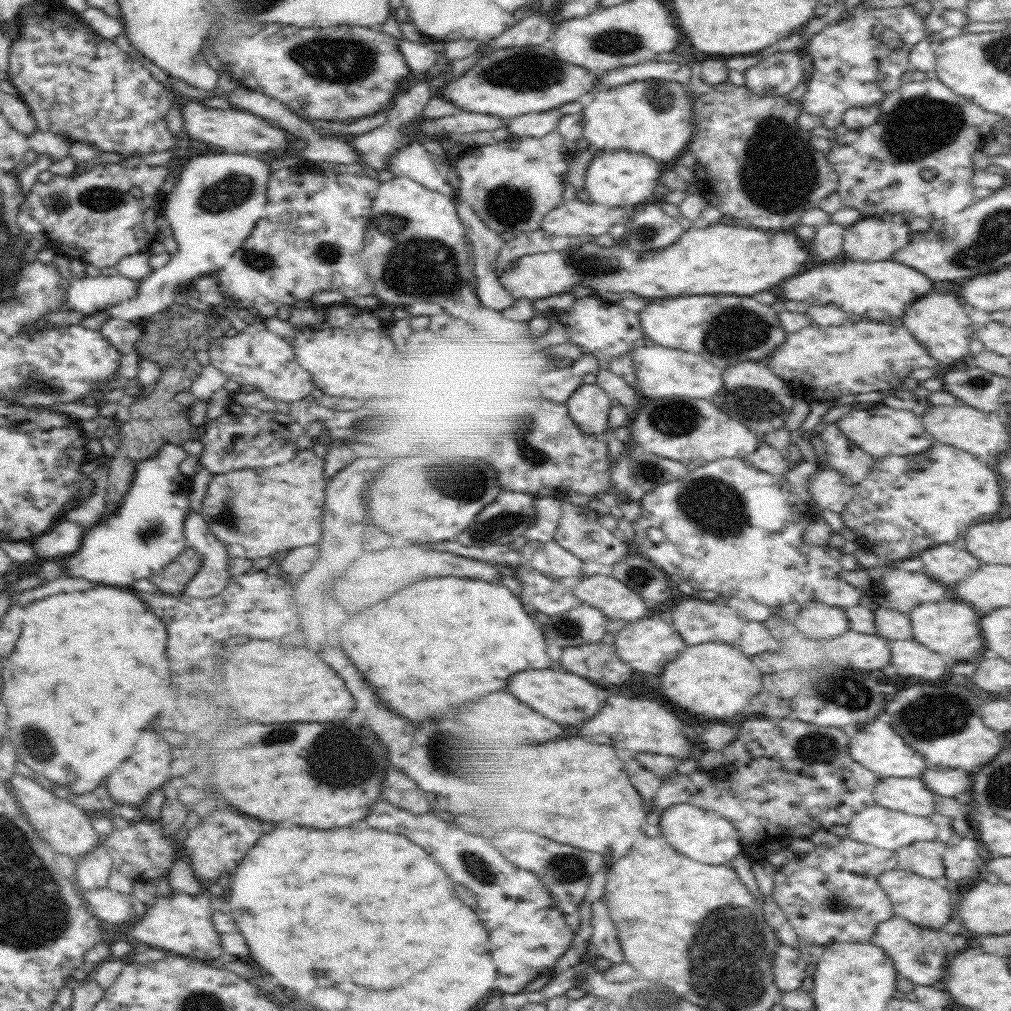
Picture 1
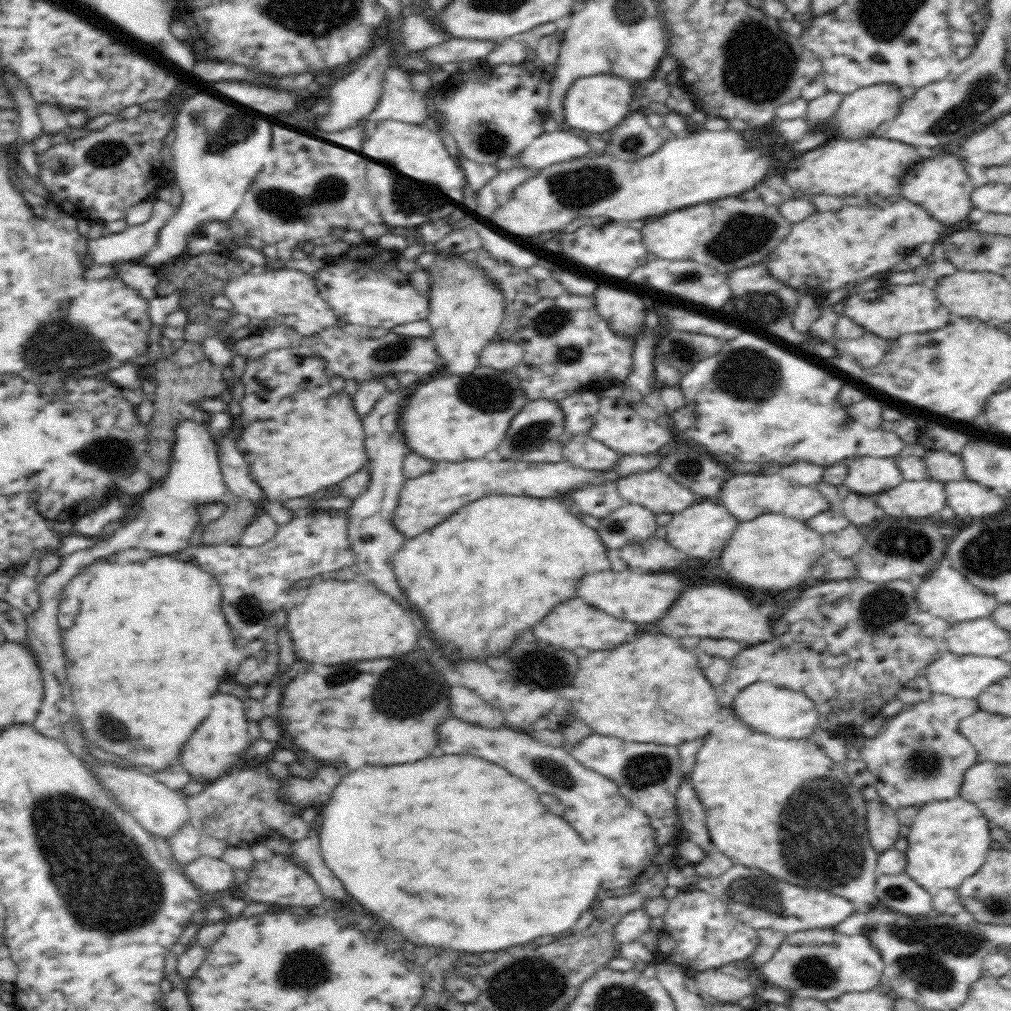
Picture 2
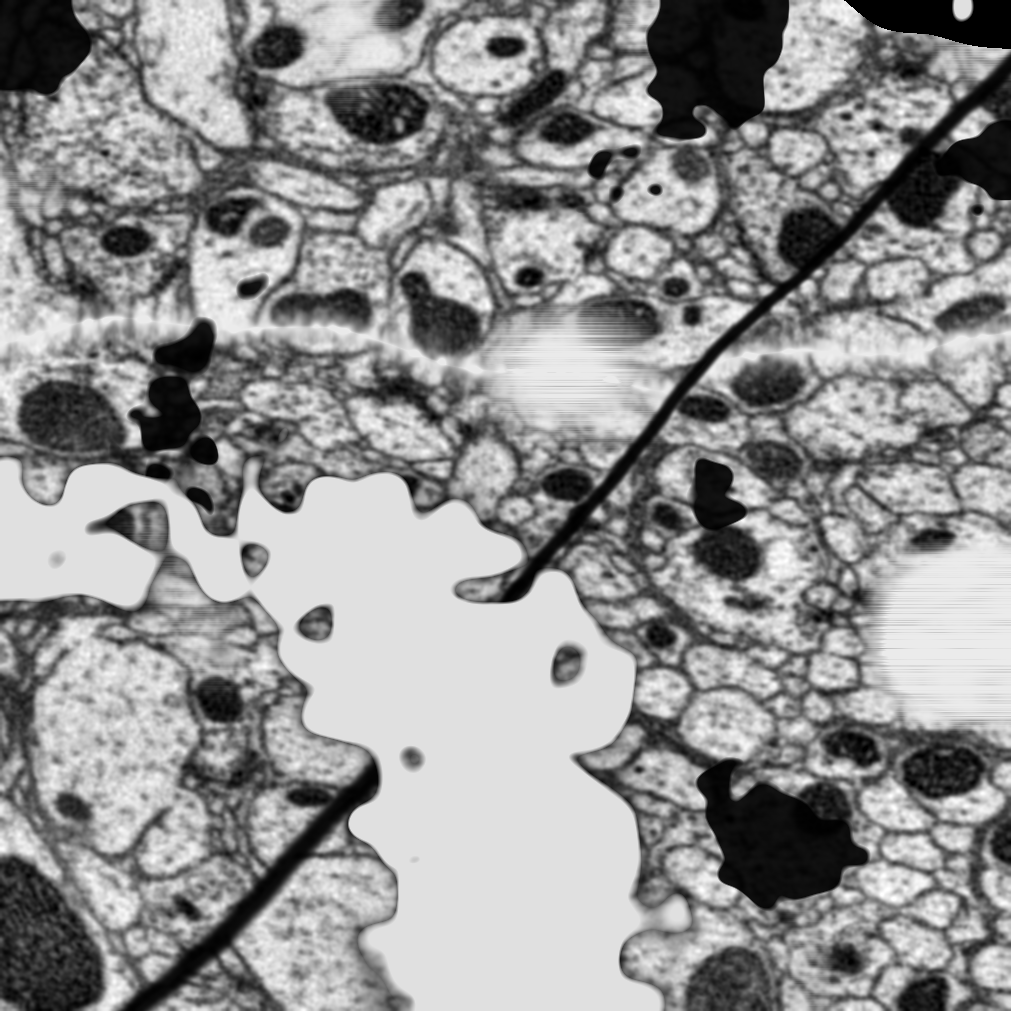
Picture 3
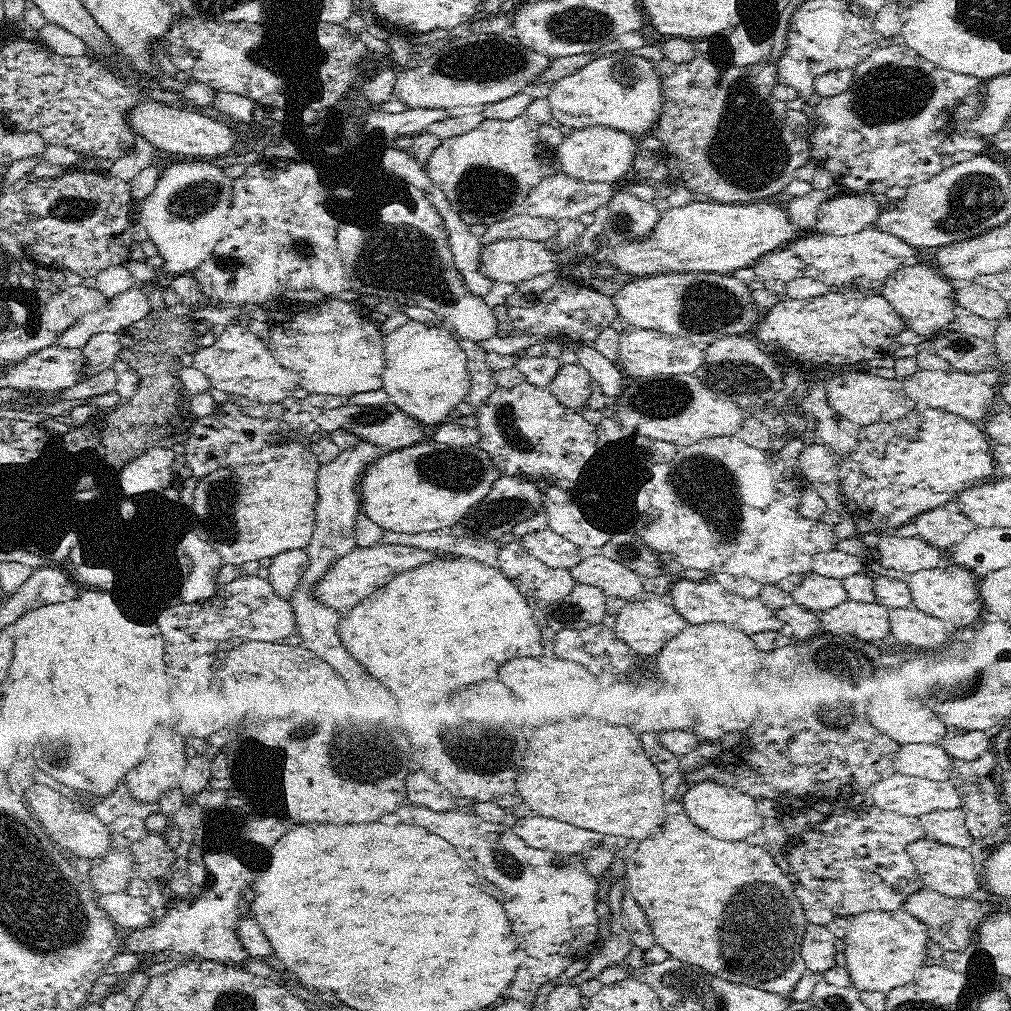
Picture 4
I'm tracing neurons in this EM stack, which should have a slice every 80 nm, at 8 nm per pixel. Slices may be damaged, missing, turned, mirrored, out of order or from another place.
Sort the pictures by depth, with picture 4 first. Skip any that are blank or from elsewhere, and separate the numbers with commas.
4, 1, 2, 3

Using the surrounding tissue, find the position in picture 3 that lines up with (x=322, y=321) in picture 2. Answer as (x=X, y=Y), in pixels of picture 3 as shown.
(x=340, y=440)

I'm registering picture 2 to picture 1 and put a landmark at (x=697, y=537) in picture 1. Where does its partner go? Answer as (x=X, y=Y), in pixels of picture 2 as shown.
(x=738, y=412)

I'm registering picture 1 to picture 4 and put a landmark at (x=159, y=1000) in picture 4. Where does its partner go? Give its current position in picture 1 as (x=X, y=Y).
(x=129, y=993)

